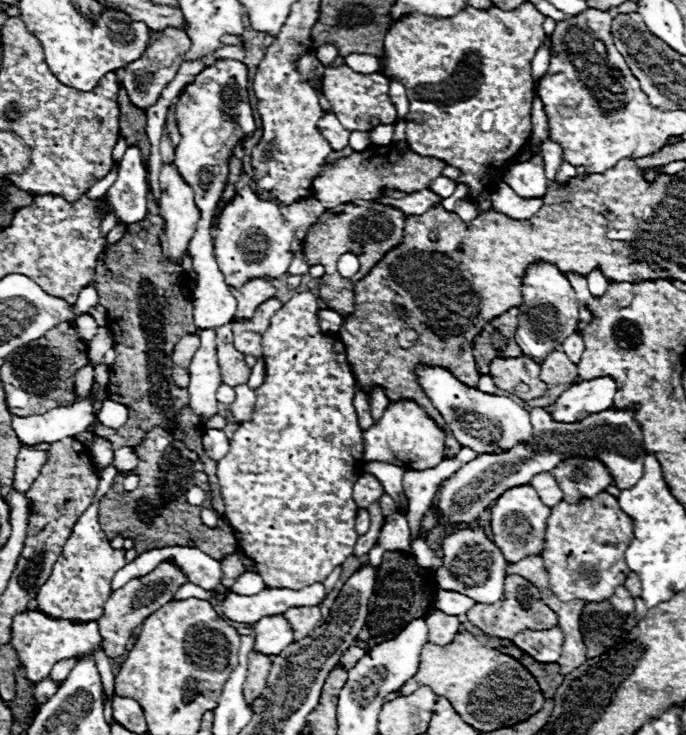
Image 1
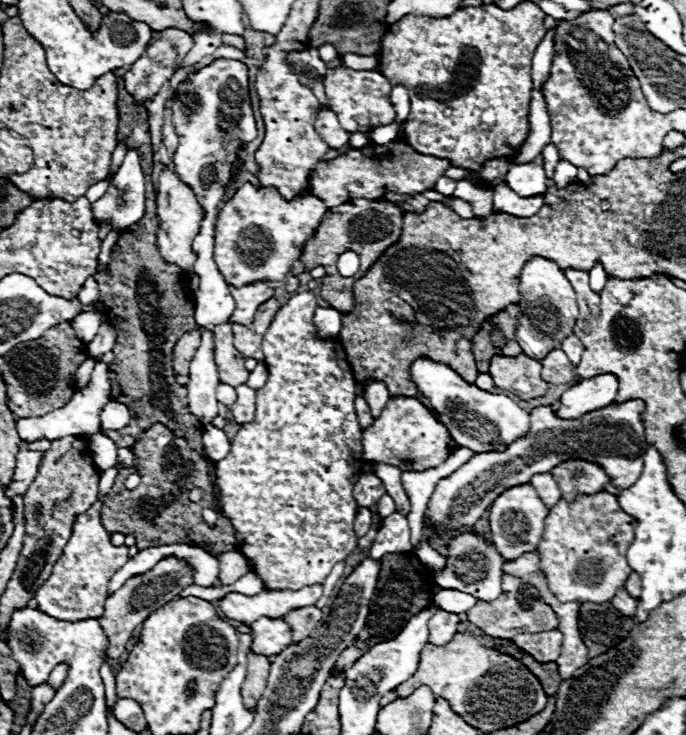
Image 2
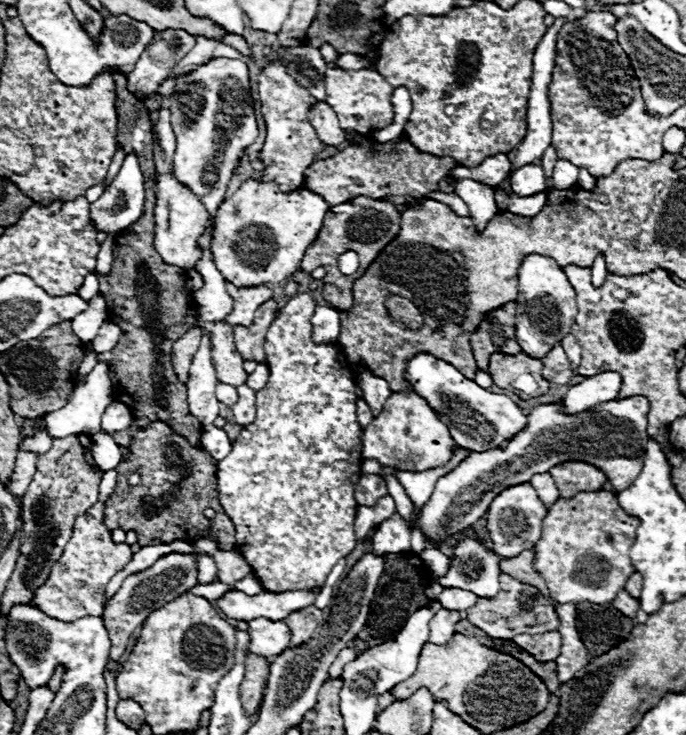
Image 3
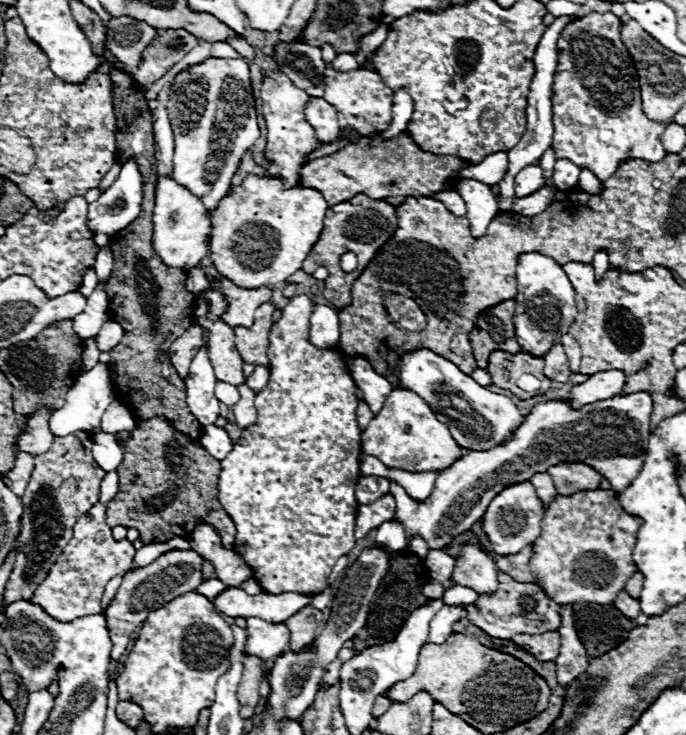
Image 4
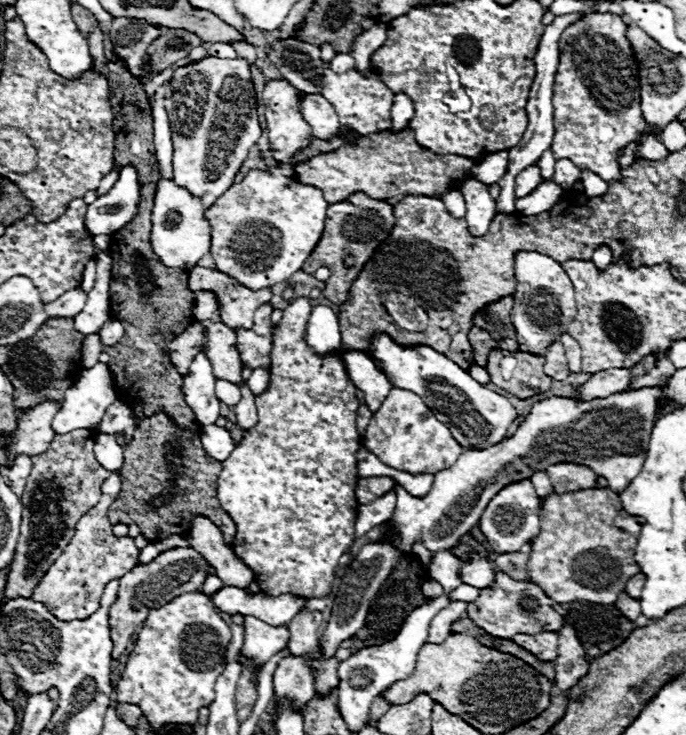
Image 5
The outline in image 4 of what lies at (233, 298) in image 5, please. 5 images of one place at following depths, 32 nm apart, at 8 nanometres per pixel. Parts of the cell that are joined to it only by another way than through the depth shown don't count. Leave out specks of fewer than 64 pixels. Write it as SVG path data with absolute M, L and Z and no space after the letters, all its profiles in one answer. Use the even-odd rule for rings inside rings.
M192 268L192 270L188 270L187 279L186 279L186 287L190 292L194 292L194 294L209 288L212 280L208 278L206 272L202 268ZM221 276L220 284L224 296L228 298L228 310L222 314L222 322L226 322L232 328L236 326L250 328L254 322L256 308L272 298L270 288L258 288L258 290L242 288L224 276Z

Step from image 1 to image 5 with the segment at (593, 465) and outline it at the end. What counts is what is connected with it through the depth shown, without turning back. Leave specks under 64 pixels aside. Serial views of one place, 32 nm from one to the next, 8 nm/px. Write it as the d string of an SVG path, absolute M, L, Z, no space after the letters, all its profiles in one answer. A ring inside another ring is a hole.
M552 464L550 468L546 468L546 474L556 494L582 490L582 488L594 488L598 478L590 468L580 464Z

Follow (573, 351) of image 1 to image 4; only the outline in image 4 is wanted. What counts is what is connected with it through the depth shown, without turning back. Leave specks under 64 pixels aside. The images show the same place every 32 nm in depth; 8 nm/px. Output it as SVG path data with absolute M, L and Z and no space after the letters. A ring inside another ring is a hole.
M570 334L562 336L560 342L562 342L566 356L568 356L570 370L572 370L572 372L578 372L578 370L580 370L580 346L578 346L578 342L576 342Z

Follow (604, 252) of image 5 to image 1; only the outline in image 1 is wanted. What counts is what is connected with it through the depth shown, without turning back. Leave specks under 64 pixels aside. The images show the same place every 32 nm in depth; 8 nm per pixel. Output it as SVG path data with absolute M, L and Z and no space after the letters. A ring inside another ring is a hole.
M596 268L594 272L590 272L590 276L588 276L588 288L590 288L590 292L594 296L602 296L602 292L606 292L606 284L608 284L608 280L600 272L600 268Z

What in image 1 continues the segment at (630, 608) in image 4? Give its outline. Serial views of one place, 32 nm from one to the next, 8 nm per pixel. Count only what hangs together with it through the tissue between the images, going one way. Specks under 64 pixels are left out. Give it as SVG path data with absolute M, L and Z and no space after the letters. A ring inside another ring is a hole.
M618 588L618 592L614 592L614 596L610 598L610 604L614 604L614 608L618 608L620 612L626 614L634 614L634 598L630 596L630 592L626 592L626 588Z

